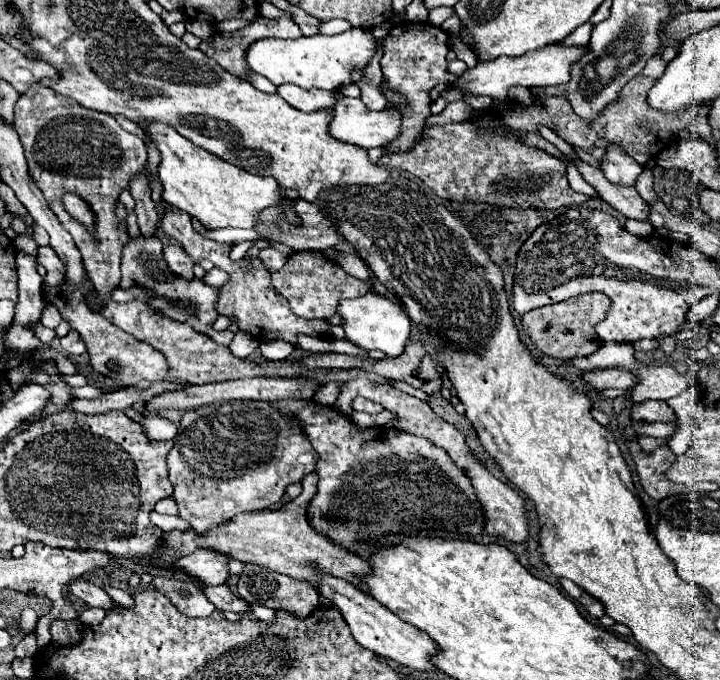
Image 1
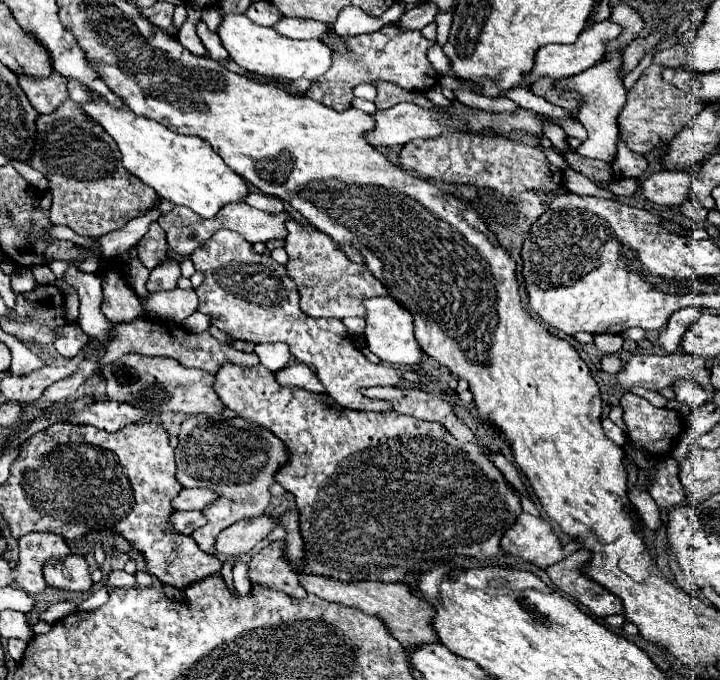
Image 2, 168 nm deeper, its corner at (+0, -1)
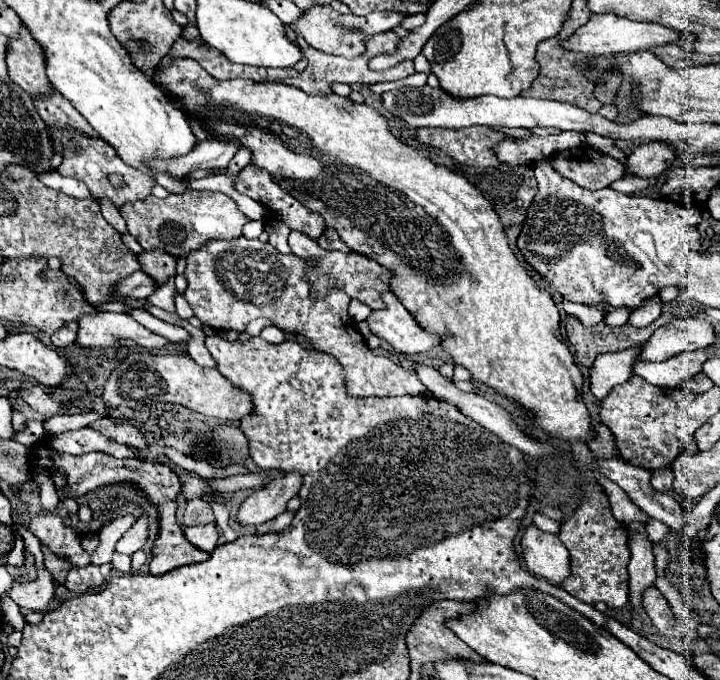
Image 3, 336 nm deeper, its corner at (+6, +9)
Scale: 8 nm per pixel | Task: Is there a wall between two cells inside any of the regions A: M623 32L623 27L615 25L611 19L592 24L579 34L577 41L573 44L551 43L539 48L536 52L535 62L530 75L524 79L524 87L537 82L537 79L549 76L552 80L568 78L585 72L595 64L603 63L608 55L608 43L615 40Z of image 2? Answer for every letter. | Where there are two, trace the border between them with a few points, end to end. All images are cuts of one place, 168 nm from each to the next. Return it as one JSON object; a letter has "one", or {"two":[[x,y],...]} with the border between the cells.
{"A":"one"}

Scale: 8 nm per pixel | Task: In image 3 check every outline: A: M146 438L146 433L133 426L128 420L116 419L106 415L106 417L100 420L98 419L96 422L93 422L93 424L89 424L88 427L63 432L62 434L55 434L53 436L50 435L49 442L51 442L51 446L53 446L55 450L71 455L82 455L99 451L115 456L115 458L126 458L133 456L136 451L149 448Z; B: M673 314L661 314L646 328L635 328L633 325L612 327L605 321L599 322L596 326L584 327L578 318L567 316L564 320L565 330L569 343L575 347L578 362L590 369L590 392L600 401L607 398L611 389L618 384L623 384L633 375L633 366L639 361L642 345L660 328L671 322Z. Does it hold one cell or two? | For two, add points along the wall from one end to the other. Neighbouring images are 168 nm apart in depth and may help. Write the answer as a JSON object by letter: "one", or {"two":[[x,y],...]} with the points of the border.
{"A":{"two":[[88,427],[99,431],[117,443],[131,447],[135,451]]},"B":{"two":[[641,345],[632,345],[618,352],[601,353],[592,362],[590,368]]}}

